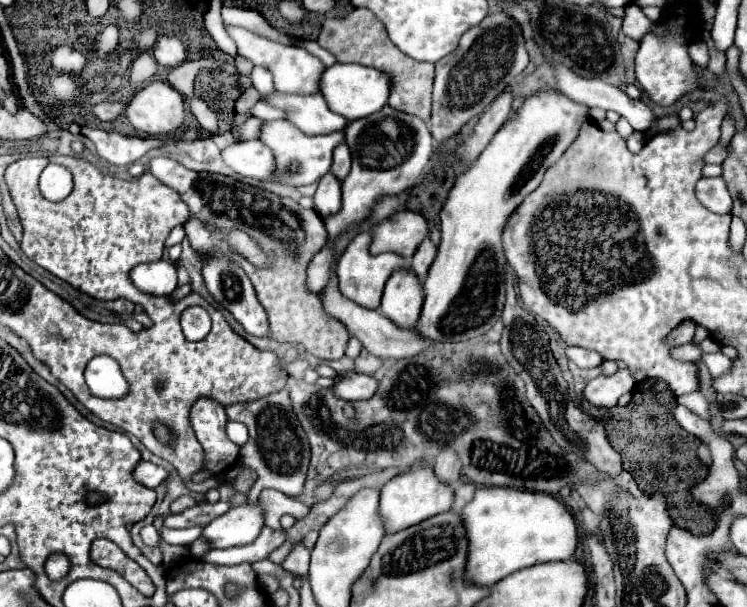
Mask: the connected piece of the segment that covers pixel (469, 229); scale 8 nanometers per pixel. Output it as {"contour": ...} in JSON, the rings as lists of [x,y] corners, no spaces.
{"contour":[[[541,88],[535,94],[527,96],[523,106],[509,118],[497,134],[491,138],[491,142],[485,146],[485,150],[479,154],[479,158],[457,176],[443,208],[441,208],[441,246],[439,254],[425,278],[425,304],[419,318],[419,332],[425,338],[431,338],[433,342],[455,342],[455,340],[469,340],[475,336],[485,334],[503,312],[505,304],[505,256],[503,256],[503,244],[501,234],[509,220],[509,216],[515,212],[515,208],[525,200],[527,194],[531,194],[543,180],[545,170],[563,156],[563,152],[571,146],[571,142],[577,138],[579,128],[589,120],[589,108],[583,104],[577,104],[569,100],[565,94],[561,94],[555,88]]]}

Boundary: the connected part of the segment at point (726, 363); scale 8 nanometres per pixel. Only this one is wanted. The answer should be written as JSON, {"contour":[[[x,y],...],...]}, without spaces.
{"contour":[[[711,352],[711,354],[703,354],[701,360],[705,362],[705,366],[709,368],[711,376],[721,376],[731,368],[731,360],[723,354],[723,352]]]}

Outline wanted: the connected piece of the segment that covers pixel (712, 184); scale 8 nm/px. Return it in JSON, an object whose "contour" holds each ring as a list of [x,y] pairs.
{"contour":[[[701,178],[695,188],[697,200],[717,212],[717,214],[729,214],[731,212],[731,194],[723,182],[723,178]]]}

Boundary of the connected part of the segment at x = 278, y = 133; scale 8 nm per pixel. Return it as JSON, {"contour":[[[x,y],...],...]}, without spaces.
{"contour":[[[277,120],[277,122],[265,122],[261,130],[261,142],[271,146],[275,150],[275,162],[279,170],[277,182],[289,184],[289,186],[303,186],[303,184],[313,184],[321,176],[325,176],[331,168],[331,156],[333,148],[345,142],[345,132],[333,132],[325,136],[309,136],[301,132],[297,126],[293,126],[287,120]]]}

